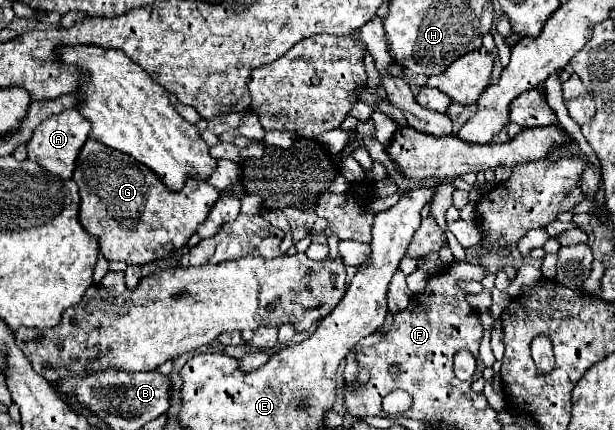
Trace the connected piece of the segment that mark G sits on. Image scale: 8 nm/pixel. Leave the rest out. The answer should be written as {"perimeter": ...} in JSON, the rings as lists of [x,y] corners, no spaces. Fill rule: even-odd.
{"perimeter":[[[88,139],[80,149],[72,179],[80,189],[82,227],[98,237],[100,251],[108,261],[126,261],[128,265],[152,263],[184,247],[220,197],[216,187],[198,179],[186,179],[180,191],[172,191],[150,167],[94,139]]]}

